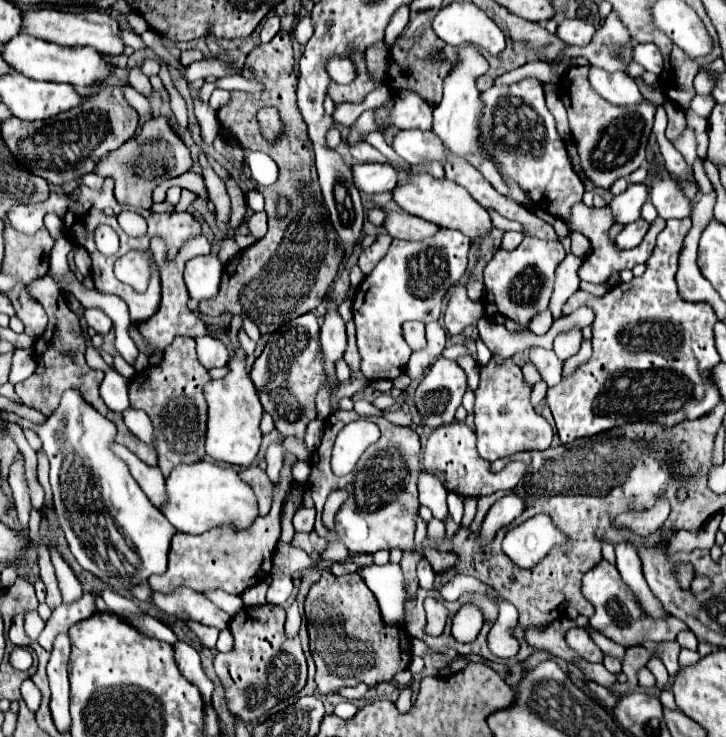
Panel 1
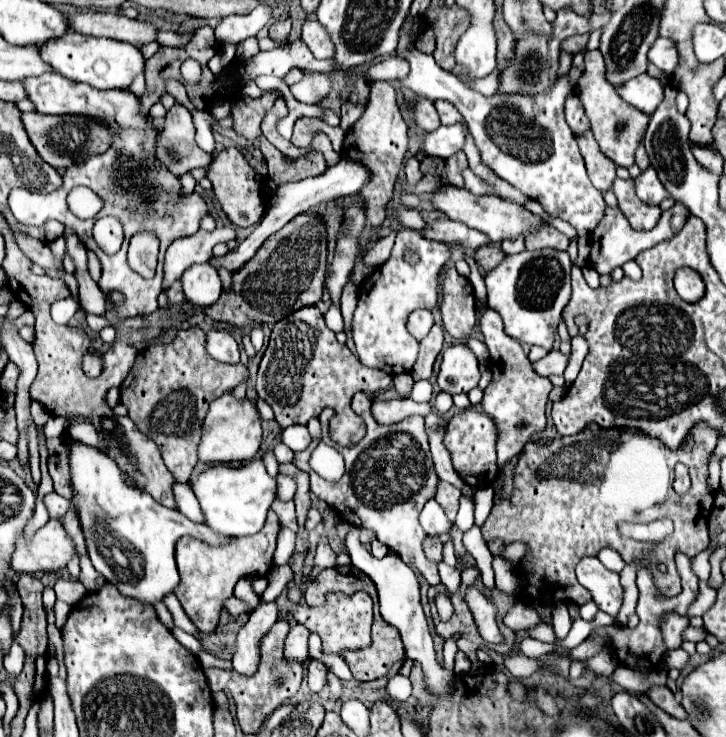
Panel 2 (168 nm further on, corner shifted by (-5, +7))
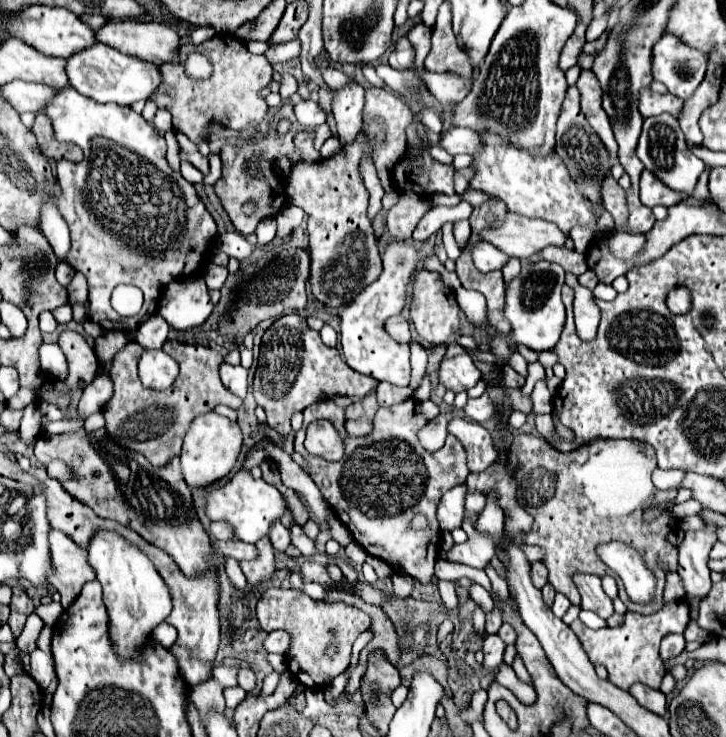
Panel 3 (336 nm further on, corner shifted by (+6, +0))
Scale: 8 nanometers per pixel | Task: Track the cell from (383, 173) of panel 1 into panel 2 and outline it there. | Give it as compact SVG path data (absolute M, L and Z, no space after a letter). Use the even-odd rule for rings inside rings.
M340 156L340 162L332 168L328 168L322 176L316 176L316 178L306 178L306 180L300 180L300 182L286 182L286 184L280 184L276 194L270 198L268 202L268 208L266 208L266 214L264 218L260 220L260 224L256 226L256 230L244 240L240 242L240 246L232 252L228 252L226 256L220 256L220 258L210 258L210 264L220 268L220 266L226 266L230 272L236 272L242 264L246 264L252 254L264 244L264 240L272 234L276 234L282 226L286 226L294 216L306 212L308 208L314 208L318 206L320 202L326 202L326 200L334 200L334 198L344 198L344 196L354 196L360 192L360 188L364 184L368 184L368 180L372 178L372 174L368 174L368 168L364 168L362 164L358 162L352 162L348 156Z

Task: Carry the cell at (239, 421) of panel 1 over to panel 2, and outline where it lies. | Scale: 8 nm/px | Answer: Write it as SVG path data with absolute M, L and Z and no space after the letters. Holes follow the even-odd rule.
M224 392L224 396L216 398L210 404L208 416L202 426L202 442L198 448L200 462L242 462L252 460L260 450L262 442L262 426L256 402L246 398L236 398L232 392Z

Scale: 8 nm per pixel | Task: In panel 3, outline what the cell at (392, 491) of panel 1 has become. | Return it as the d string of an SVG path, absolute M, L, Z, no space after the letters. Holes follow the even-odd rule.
M407 399L393 407L381 407L375 415L373 431L365 437L345 435L345 409L333 405L331 401L313 403L303 411L303 415L303 427L295 435L295 451L311 463L311 477L315 485L331 503L335 515L341 517L353 541L359 543L369 555L389 563L395 571L409 575L419 583L429 583L433 565L439 559L435 543L441 543L441 529L435 517L437 503L449 487L463 483L469 475L465 465L465 449L461 443L453 435L447 435L445 447L439 453L425 451L417 439L417 433L427 421L421 415L421 403L417 399ZM315 419L327 419L339 431L339 437L345 443L345 455L341 461L331 463L305 451L303 441L307 425ZM385 509L389 509L389 515ZM393 509L405 511L393 513ZM417 513L427 517L427 529L411 529L411 519Z

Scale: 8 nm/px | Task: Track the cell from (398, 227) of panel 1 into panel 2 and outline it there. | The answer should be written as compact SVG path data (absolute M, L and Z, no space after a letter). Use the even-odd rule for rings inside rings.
M446 216L428 220L426 226L424 226L424 230L422 230L422 236L428 238L428 240L438 240L438 242L448 242L448 244L460 244L464 248L474 248L474 250L480 248L480 246L490 244L488 236L484 236L482 232L466 226L464 222L450 220Z

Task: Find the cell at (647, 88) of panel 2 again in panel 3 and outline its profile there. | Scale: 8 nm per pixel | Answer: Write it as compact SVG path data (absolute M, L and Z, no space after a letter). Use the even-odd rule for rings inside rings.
M643 89L641 91L641 99L639 99L639 111L643 117L651 117L651 115L661 115L661 113L669 113L673 117L679 117L683 107L683 99L677 99L675 95L659 95L653 93L651 89Z

